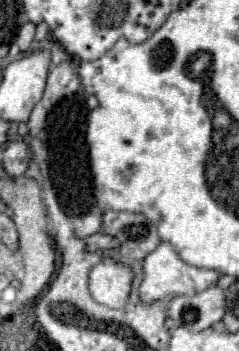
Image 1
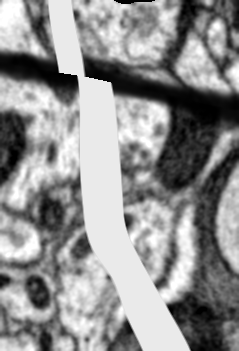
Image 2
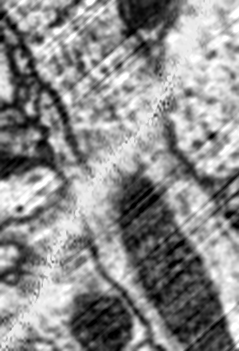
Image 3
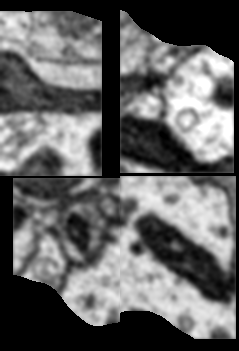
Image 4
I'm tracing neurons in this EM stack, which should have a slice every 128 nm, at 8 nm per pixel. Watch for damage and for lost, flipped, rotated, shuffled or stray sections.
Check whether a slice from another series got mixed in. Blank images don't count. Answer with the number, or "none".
3

